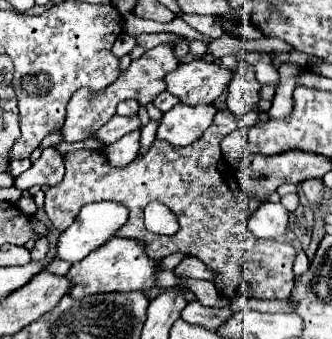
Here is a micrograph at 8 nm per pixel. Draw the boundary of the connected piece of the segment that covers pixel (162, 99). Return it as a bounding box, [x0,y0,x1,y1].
[152,91,180,113]

